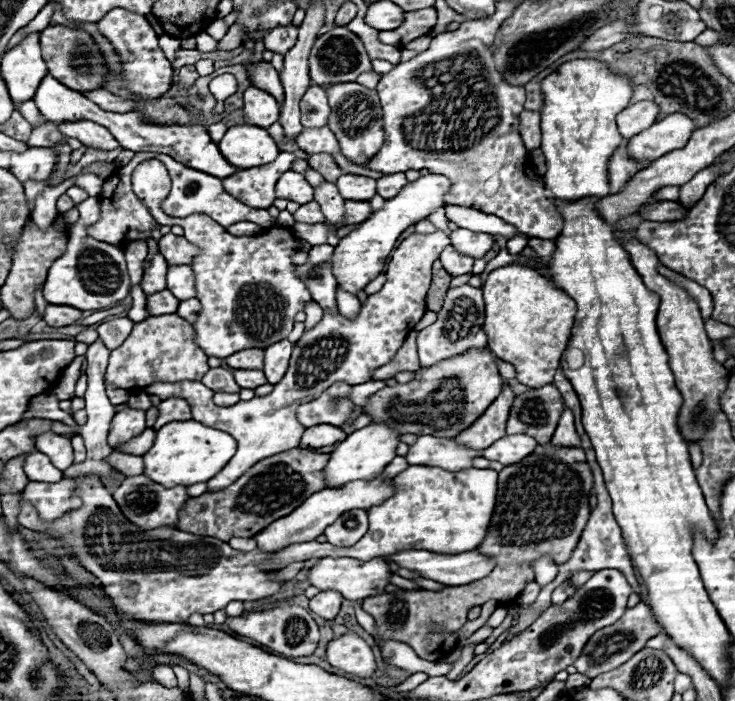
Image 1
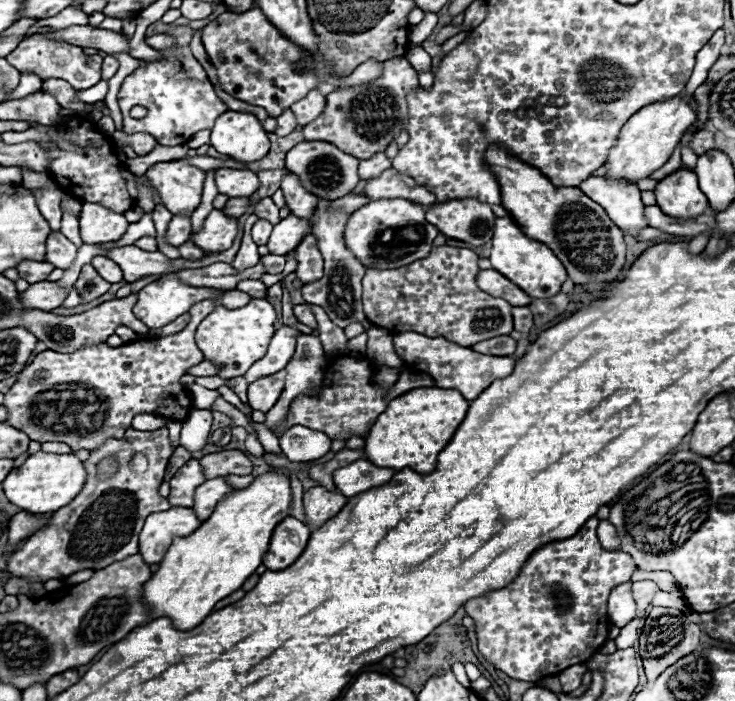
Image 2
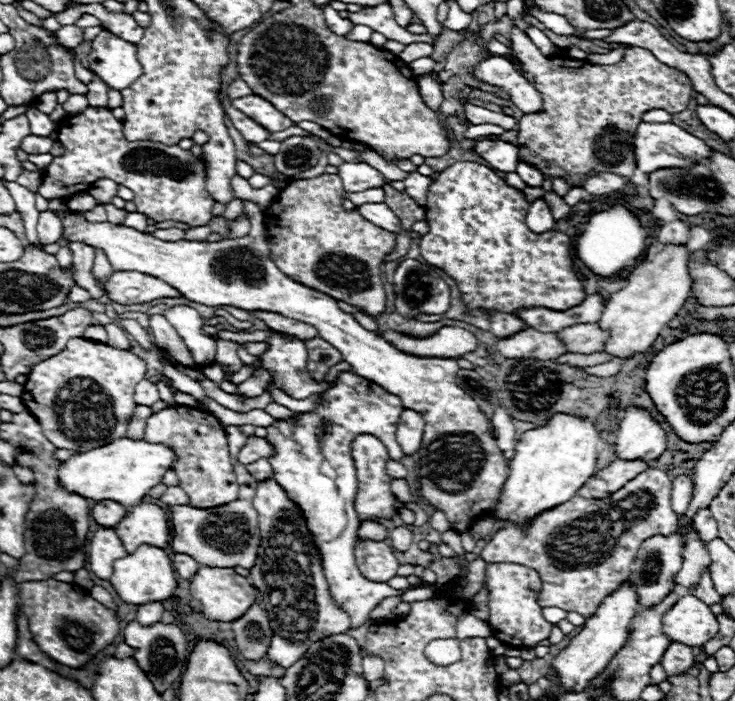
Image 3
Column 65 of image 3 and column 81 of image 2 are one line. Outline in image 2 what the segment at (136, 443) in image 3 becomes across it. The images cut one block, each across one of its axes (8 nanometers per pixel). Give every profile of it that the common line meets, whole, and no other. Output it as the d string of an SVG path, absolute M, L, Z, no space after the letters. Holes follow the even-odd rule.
M40 450L32 454L22 466L12 470L2 482L2 488L8 500L20 506L22 510L32 514L46 514L56 512L58 508L74 500L74 496L78 496L78 492L82 490L84 480L86 480L84 464L74 454L50 454Z

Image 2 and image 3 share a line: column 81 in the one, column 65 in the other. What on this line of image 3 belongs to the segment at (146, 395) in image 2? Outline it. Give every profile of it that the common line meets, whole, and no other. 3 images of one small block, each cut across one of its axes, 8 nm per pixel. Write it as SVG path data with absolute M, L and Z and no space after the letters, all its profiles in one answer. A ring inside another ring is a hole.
M76 338L68 342L68 348L48 360L42 360L28 372L28 380L24 384L24 404L28 412L40 422L42 434L48 436L48 440L56 448L66 448L74 452L86 452L92 448L106 446L118 438L126 436L128 420L134 412L134 388L146 374L146 362L134 356L128 350L118 350L108 344L96 342L96 340L84 340Z

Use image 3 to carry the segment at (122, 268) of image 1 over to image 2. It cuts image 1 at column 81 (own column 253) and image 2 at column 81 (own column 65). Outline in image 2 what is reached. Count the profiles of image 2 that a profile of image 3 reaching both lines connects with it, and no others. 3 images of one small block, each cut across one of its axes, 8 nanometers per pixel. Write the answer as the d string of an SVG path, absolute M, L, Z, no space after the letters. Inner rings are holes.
M84 202L80 212L80 234L86 244L114 242L124 236L128 222L122 214L94 202Z

